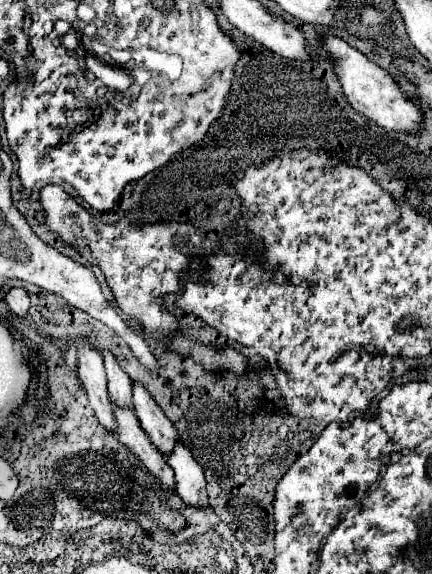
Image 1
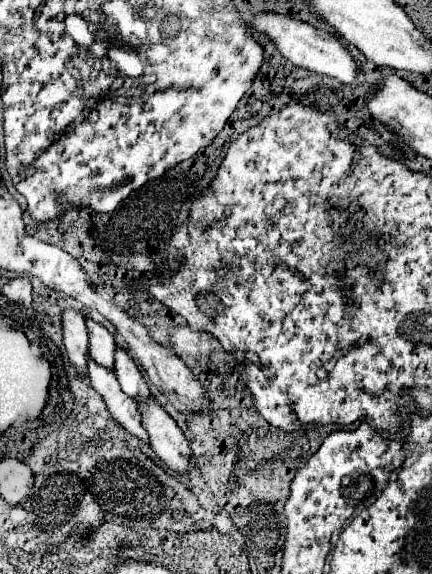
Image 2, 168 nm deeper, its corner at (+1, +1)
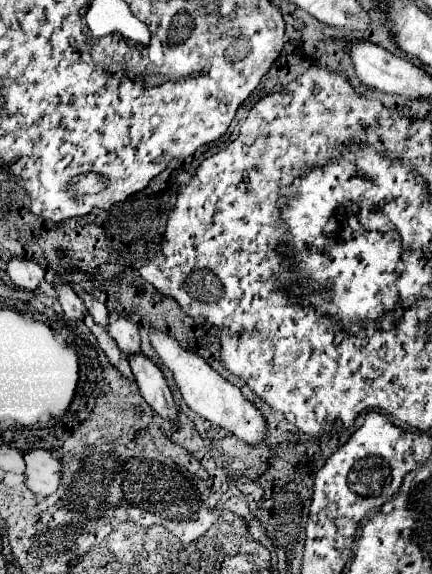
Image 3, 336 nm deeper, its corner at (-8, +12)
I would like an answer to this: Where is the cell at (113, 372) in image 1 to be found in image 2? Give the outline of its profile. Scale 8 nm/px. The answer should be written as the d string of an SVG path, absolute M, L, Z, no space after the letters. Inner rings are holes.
M84 317L84 319L86 319L86 327L88 327L88 337L90 337L90 347L88 347L90 357L96 363L112 369L114 367L114 349L116 349L114 337L108 333L108 329L94 323L90 317Z

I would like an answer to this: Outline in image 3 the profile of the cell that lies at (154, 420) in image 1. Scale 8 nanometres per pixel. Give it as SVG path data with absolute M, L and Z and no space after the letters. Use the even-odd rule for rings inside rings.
M111 314L109 316L109 328L107 328L107 332L111 334L111 338L117 342L119 350L127 358L141 352L139 350L139 332L137 332L137 326L131 324L127 318Z

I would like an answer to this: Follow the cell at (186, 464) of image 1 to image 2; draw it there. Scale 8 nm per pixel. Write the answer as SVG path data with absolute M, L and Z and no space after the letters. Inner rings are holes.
M154 397L144 399L144 403L138 403L138 411L142 413L142 425L150 435L152 451L172 471L184 473L188 469L192 451L174 419L162 409L162 405Z

